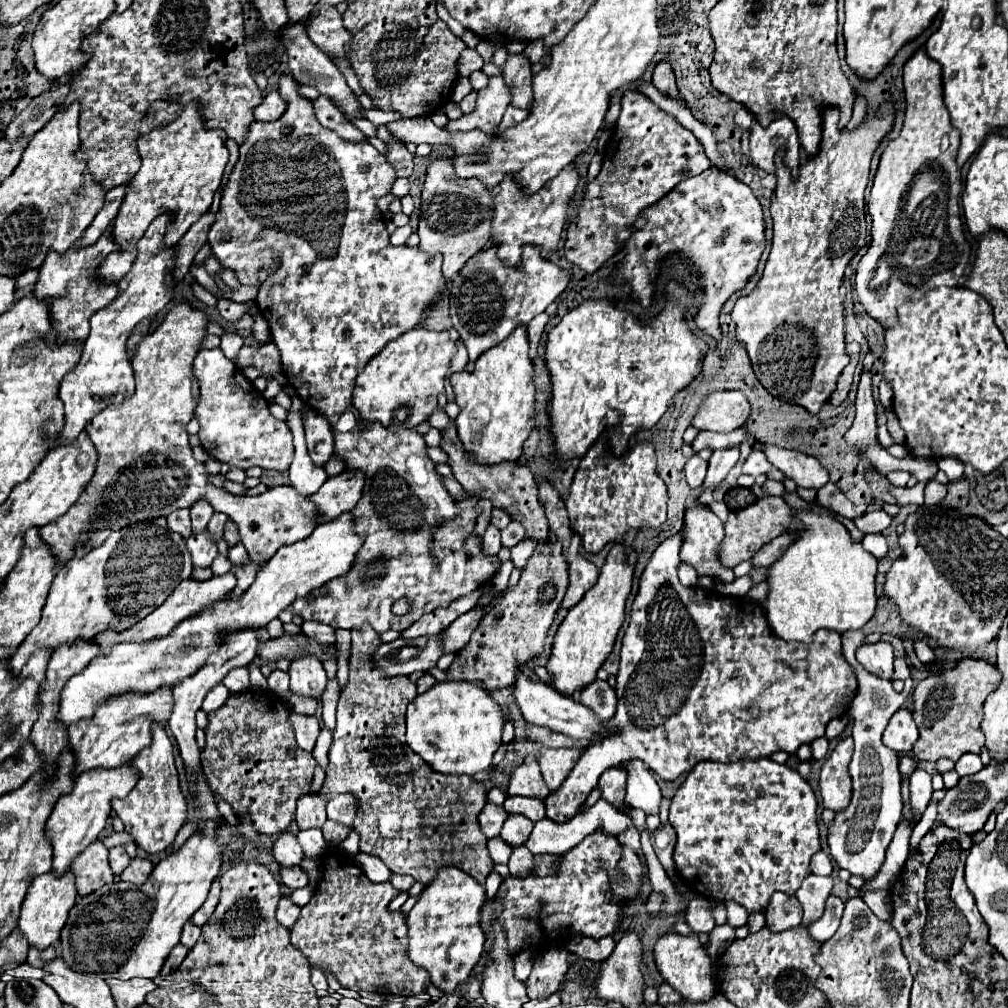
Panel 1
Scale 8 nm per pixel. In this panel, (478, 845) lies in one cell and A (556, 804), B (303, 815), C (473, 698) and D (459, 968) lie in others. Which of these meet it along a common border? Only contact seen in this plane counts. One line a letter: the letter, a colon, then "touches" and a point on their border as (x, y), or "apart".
A: apart
B: touches (323, 793)
C: touches (418, 755)
D: touches (460, 870)

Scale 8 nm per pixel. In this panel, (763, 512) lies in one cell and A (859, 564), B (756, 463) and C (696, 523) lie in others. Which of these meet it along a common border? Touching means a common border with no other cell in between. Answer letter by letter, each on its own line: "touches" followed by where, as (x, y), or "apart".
A: touches (791, 520)
B: apart
C: touches (717, 550)

